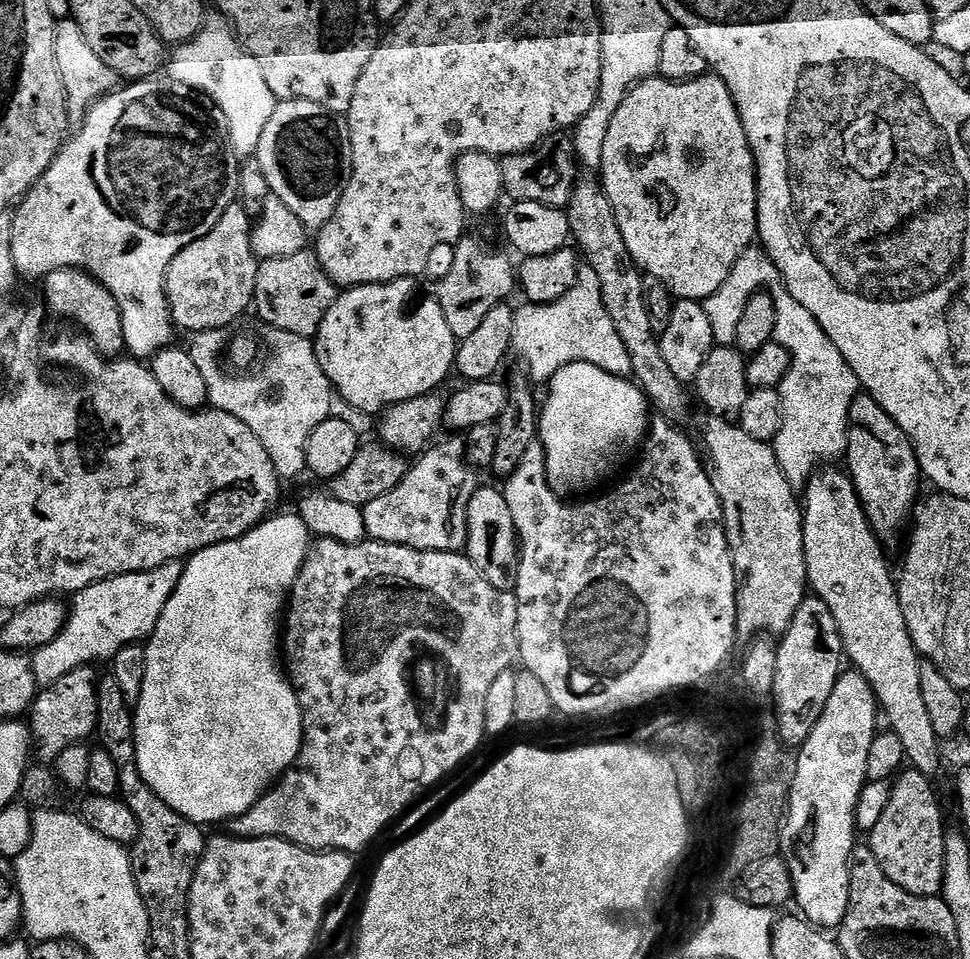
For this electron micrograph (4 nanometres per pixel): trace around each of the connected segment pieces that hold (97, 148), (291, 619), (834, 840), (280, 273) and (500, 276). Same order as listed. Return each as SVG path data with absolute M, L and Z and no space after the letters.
M149 78L146 80L137 80L124 86L128 88L123 88L123 86L117 87L115 90L109 92L107 96L101 96L100 99L88 109L87 116L84 117L82 123L77 127L81 128L77 130L76 137L74 137L74 132L71 139L60 149L60 153L56 155L54 162L46 170L46 174L42 174L42 178L38 178L38 182L34 187L32 187L31 190L22 197L19 203L15 205L14 211L12 212L12 229L10 230L10 254L14 254L14 266L16 267L17 273L19 273L23 279L25 276L28 280L40 282L43 281L44 277L50 275L54 270L58 270L59 268L80 268L83 272L90 273L99 284L106 286L106 290L110 290L110 294L114 298L114 302L118 302L118 310L122 314L122 334L124 335L125 349L127 349L135 359L141 362L147 361L149 358L155 356L160 349L169 347L169 345L173 343L172 332L174 333L174 325L172 323L172 315L168 313L168 295L164 289L164 280L168 277L170 262L174 262L174 258L177 254L186 246L190 246L190 242L198 242L198 238L202 238L206 234L210 234L210 230L214 230L218 218L222 218L222 214L226 214L226 210L229 206L237 203L238 193L240 191L241 161L234 158L232 145L228 143L228 127L224 121L222 110L212 100L209 100L207 96L195 92L194 89L188 88L184 84L169 82L167 79L164 79L165 81L160 79L161 78Z
M317 539L309 547L308 557L304 559L302 570L292 587L292 595L286 605L286 623L282 628L282 660L304 715L304 745L300 747L295 764L260 797L260 801L244 816L231 821L231 835L242 838L269 836L288 840L311 852L357 854L356 852L362 851L423 788L450 775L486 740L486 694L490 694L490 686L498 679L498 674L509 671L513 667L512 663L517 663L520 651L517 626L515 592L503 592L490 586L490 582L486 582L486 578L478 574L478 566L474 566L467 555L459 552L414 550L406 546L383 544L377 540L343 544Z
M855 670L841 671L834 694L830 694L830 702L826 702L826 710L822 710L822 718L818 718L814 730L810 730L810 738L806 738L806 742L798 748L797 777L789 794L779 855L787 862L792 875L794 904L801 908L799 911L803 919L821 930L839 929L840 923L846 918L850 902L852 849L858 844L854 810L858 806L858 794L862 794L869 781L866 758L870 758L870 742L874 742L878 735L876 716L878 720L876 695L870 688L870 682Z
M305 250L298 254L290 254L286 258L260 260L258 278L254 286L254 312L265 320L268 328L277 328L286 334L312 338L322 326L322 318L326 318L326 310L330 310L337 295L336 284L328 277L326 270L322 270L322 262L318 262L315 251Z
M471 234L465 235L451 249L452 265L448 273L436 284L434 299L438 306L442 306L442 314L450 326L450 334L454 334L456 341L470 338L474 329L494 310L494 306L505 303L508 295L518 288L518 272L514 267L514 260L504 252L475 240Z

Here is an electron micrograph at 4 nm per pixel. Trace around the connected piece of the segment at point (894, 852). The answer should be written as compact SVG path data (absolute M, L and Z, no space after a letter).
M904 770L895 777L890 803L878 826L870 833L870 847L878 866L894 882L915 896L940 896L944 881L944 812L932 789L933 781L915 770Z

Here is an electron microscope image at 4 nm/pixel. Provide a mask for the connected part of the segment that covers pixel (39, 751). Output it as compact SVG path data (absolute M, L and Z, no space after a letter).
M92 666L75 668L70 674L62 674L58 682L49 688L40 688L32 701L30 709L30 744L34 756L40 762L54 762L62 750L70 750L70 746L91 741L96 732L98 722L98 698L96 687L101 677L96 676L97 669Z

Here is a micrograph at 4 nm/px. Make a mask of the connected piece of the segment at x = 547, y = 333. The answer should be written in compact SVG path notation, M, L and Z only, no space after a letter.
M581 265L576 283L562 299L553 305L523 303L514 318L511 349L526 364L533 381L547 382L562 366L574 362L590 362L616 377L626 378L632 373L630 354L606 313L598 274L588 265Z

